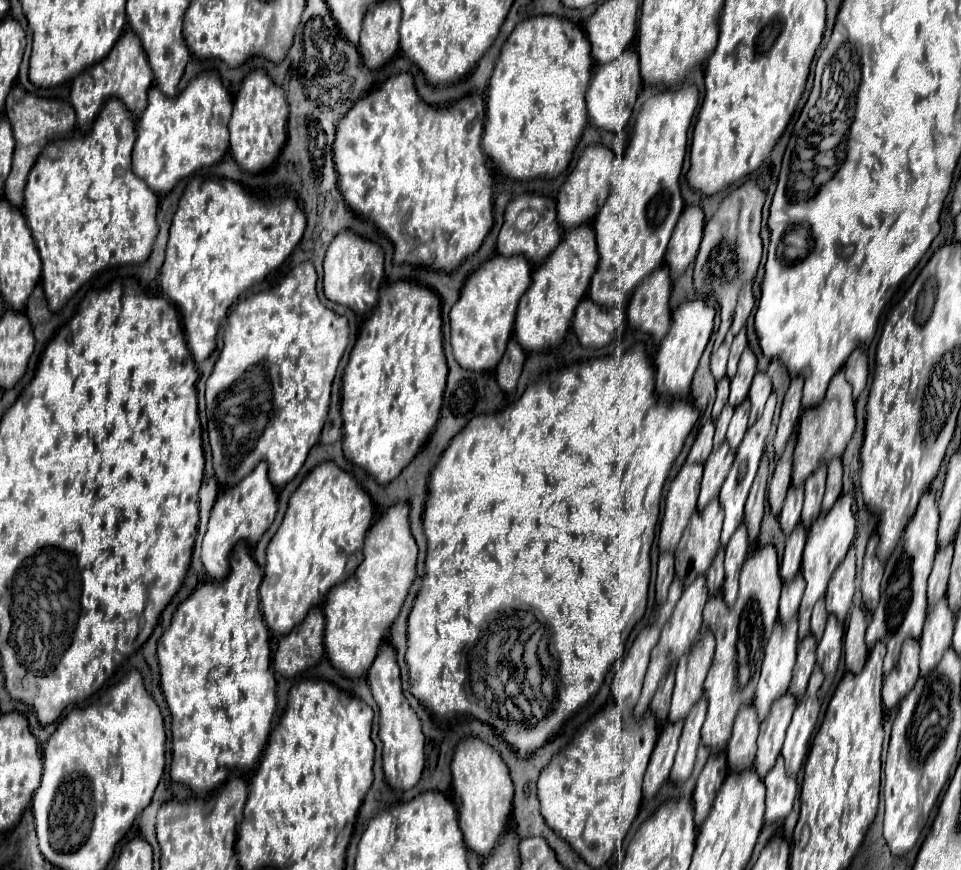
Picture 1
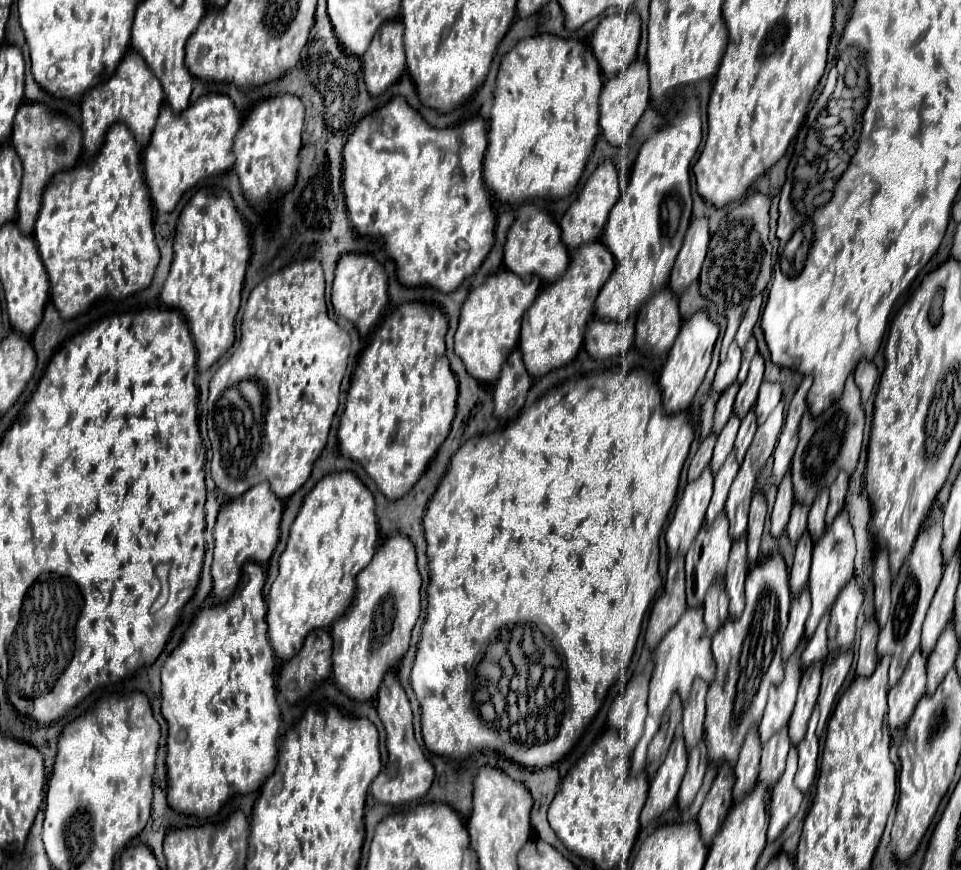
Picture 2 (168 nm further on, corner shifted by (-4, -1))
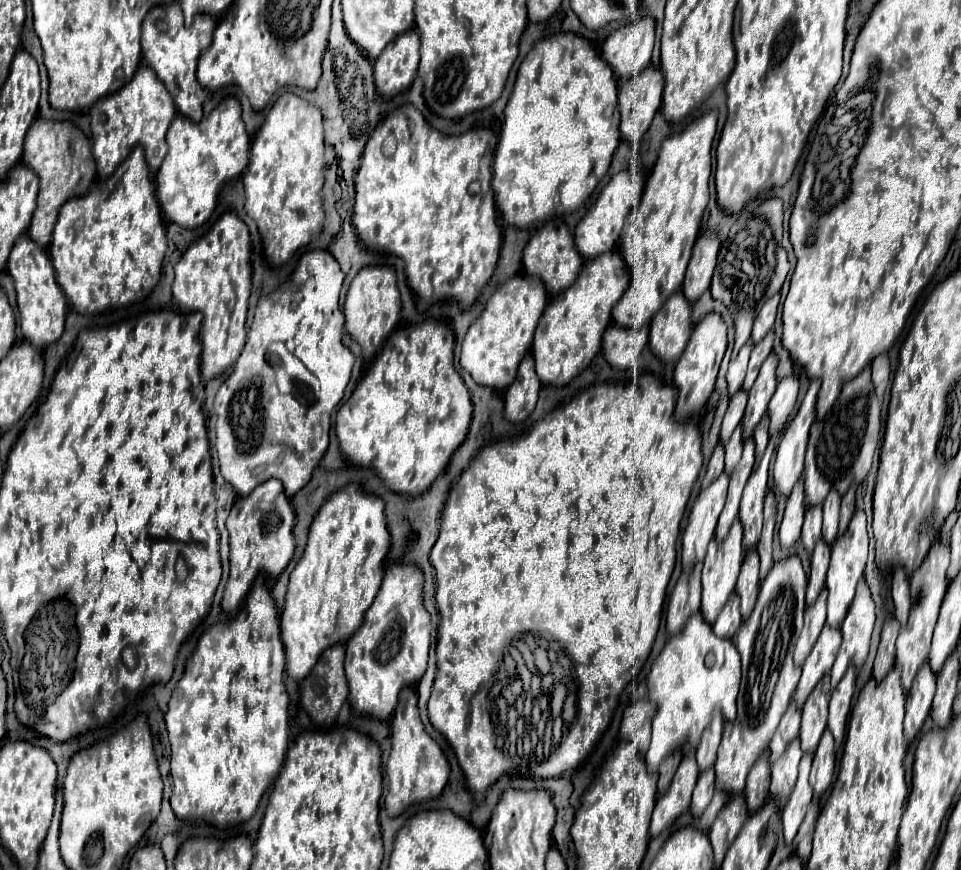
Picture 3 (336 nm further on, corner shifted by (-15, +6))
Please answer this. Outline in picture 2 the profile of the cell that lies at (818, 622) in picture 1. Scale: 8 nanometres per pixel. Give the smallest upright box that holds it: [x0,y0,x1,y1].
[800,613,828,669]

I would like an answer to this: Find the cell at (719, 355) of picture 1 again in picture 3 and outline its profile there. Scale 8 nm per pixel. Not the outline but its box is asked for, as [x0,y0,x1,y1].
[727,340,753,396]

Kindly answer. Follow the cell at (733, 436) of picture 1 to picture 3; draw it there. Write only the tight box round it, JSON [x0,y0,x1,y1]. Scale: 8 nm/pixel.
[753,414,769,460]

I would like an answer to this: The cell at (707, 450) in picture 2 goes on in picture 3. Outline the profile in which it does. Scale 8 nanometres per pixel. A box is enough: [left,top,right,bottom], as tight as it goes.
[703,442,723,486]

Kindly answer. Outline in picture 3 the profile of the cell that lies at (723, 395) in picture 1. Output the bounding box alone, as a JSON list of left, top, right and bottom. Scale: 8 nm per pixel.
[721,390,747,444]

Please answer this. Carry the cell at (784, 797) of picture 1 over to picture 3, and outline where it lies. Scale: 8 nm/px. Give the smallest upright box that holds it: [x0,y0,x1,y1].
[781,754,813,844]

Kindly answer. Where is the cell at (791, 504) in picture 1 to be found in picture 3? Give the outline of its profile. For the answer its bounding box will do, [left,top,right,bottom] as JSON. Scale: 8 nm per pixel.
[801,506,821,554]

